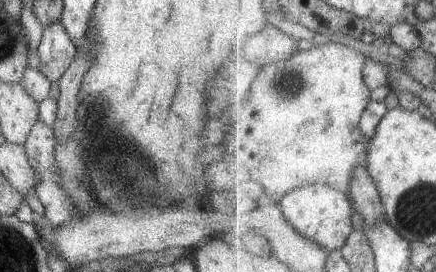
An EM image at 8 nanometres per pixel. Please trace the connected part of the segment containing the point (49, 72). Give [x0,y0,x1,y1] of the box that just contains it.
[37,21,76,91]

